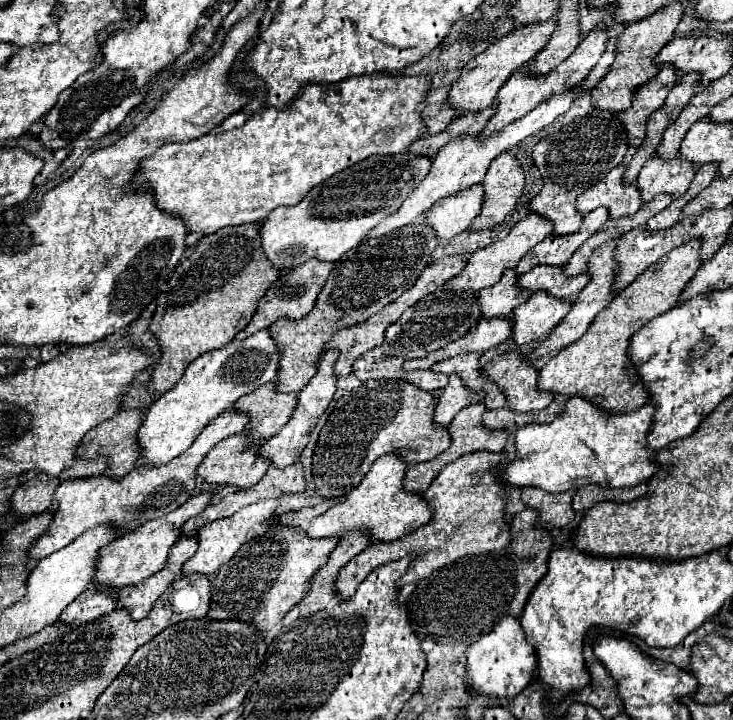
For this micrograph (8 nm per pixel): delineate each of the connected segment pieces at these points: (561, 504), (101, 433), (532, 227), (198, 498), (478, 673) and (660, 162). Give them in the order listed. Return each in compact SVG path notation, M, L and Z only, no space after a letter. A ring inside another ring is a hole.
M525 487L521 493L521 499L527 507L539 511L539 525L547 529L561 529L569 525L575 519L575 511L571 507L573 493L577 491L565 491L561 495L549 495L547 491L537 491L537 487Z
M139 407L125 409L117 415L113 415L113 419L107 419L105 423L101 423L101 427L93 427L93 431L89 431L89 435L85 435L85 439L81 441L81 445L77 449L77 455L89 457L89 459L97 459L103 455L109 459L109 469L105 473L115 479L123 477L125 473L135 469L135 463L141 457L141 447L137 443L137 431L139 431L143 419L145 419L145 411Z
M529 213L525 219L521 219L521 221L511 229L511 233L509 233L505 239L495 241L495 243L487 245L485 249L475 251L475 253L467 259L465 269L449 281L451 289L479 291L479 289L485 289L485 287L497 283L497 279L501 279L503 271L505 271L507 267L517 267L517 263L521 261L521 257L523 257L525 253L529 253L539 241L543 241L543 239L549 235L549 231L553 231L553 223L549 223L549 221L547 221L545 217L541 217L541 215Z
M201 491L199 495L193 495L189 501L185 501L179 509L167 513L165 517L159 517L155 521L147 521L145 525L137 527L131 533L121 535L119 539L115 539L113 543L105 545L99 553L99 561L97 561L97 573L95 573L95 583L91 585L91 589L95 589L95 585L105 585L111 589L121 589L125 585L135 585L141 583L143 579L151 577L153 573L161 571L161 567L165 567L169 551L173 547L173 543L181 537L181 525L189 519L199 515L209 503L211 503L211 495L215 491Z
M501 619L491 633L467 649L467 681L479 693L513 699L535 679L535 671L537 655L533 645L527 643L519 619Z
M653 155L641 169L637 187L641 189L643 201L651 201L661 193L671 193L675 197L683 195L693 175L697 173L697 167L689 167L689 163L681 163L681 157L673 159L661 159L659 155Z

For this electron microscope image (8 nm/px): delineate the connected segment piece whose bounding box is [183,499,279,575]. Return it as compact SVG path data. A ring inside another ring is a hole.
M279 499L257 501L257 503L251 503L249 507L243 507L241 511L237 511L235 515L231 515L231 517L227 517L227 519L213 521L213 523L207 523L205 527L201 527L199 533L197 533L199 549L197 549L197 553L185 563L183 575L189 575L189 573L207 573L207 575L213 575L213 573L217 573L219 567L225 565L225 563L239 551L241 545L245 545L247 541L251 541L255 535L261 535L261 533L271 525L277 505L279 505Z

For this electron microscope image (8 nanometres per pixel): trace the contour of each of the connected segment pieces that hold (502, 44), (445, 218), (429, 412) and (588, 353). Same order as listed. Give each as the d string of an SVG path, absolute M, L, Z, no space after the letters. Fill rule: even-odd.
M547 19L545 23L529 23L529 27L517 27L509 35L501 37L497 43L493 43L485 53L477 55L477 59L471 59L463 71L461 77L453 83L449 93L449 105L457 107L459 113L463 111L481 111L489 107L497 99L497 91L501 89L501 83L509 79L511 73L515 73L519 67L523 67L527 61L549 43L549 35L553 35L553 27L557 27L555 19Z
M469 187L469 191L459 191L457 195L449 195L439 199L427 213L427 225L431 225L441 239L451 239L457 233L465 231L471 221L481 213L483 203L483 187Z
M353 373L345 379L337 381L337 393L329 405L327 421L319 433L317 449L313 455L313 477L319 497L341 497L355 489L361 479L367 475L373 461L387 453L399 453L407 465L431 461L439 453L443 453L451 445L451 435L447 427L439 427L433 421L435 415L435 397L431 391L421 391L413 387L413 383L405 383L403 379L369 379L359 381Z
M693 239L669 251L669 255L663 255L657 263L653 263L653 267L641 273L629 287L625 287L625 291L619 291L609 307L595 317L595 323L587 329L587 333L569 347L561 349L559 355L539 371L537 387L569 397L585 397L607 411L633 411L643 407L649 393L645 393L641 377L627 355L631 337L653 317L667 313L679 303L679 295L701 267L699 249L701 239Z

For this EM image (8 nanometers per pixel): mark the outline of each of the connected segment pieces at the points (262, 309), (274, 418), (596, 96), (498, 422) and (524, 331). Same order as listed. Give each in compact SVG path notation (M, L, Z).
M309 259L309 263L303 263L301 267L293 269L291 273L283 273L275 283L273 287L267 291L267 295L259 301L257 305L257 311L253 315L253 319L249 321L249 325L237 333L237 339L245 339L249 335L253 335L255 331L259 329L267 329L271 323L275 323L279 317L291 317L291 319L301 319L303 315L307 315L315 301L317 301L317 295L321 293L329 273L333 269L333 263L319 263L319 259Z
M277 379L257 387L253 393L249 395L243 395L235 405L233 409L235 411L243 411L251 417L251 423L249 423L249 429L253 431L251 437L257 437L257 439L269 439L271 435L275 435L293 415L295 411L295 405L297 405L297 393L281 393L277 391Z
M687 1L671 3L671 5L661 7L653 15L649 15L645 19L639 19L635 23L629 23L625 27L625 31L617 39L615 63L611 65L611 69L603 77L603 81L591 91L593 93L593 105L597 109L617 113L617 111L625 111L625 109L631 107L635 91L659 73L659 65L653 63L653 57L657 57L657 53L663 49L663 45L673 39L673 33L677 29L685 9L687 9Z
M509 407L497 409L497 411L485 411L483 413L483 425L487 429L507 429L515 431L515 427L525 427L533 421L533 413L519 413L519 411L509 411Z
M537 291L533 297L515 307L513 311L513 339L521 345L531 345L533 341L545 337L553 327L561 323L561 319L571 309L569 299L557 299L547 291Z

